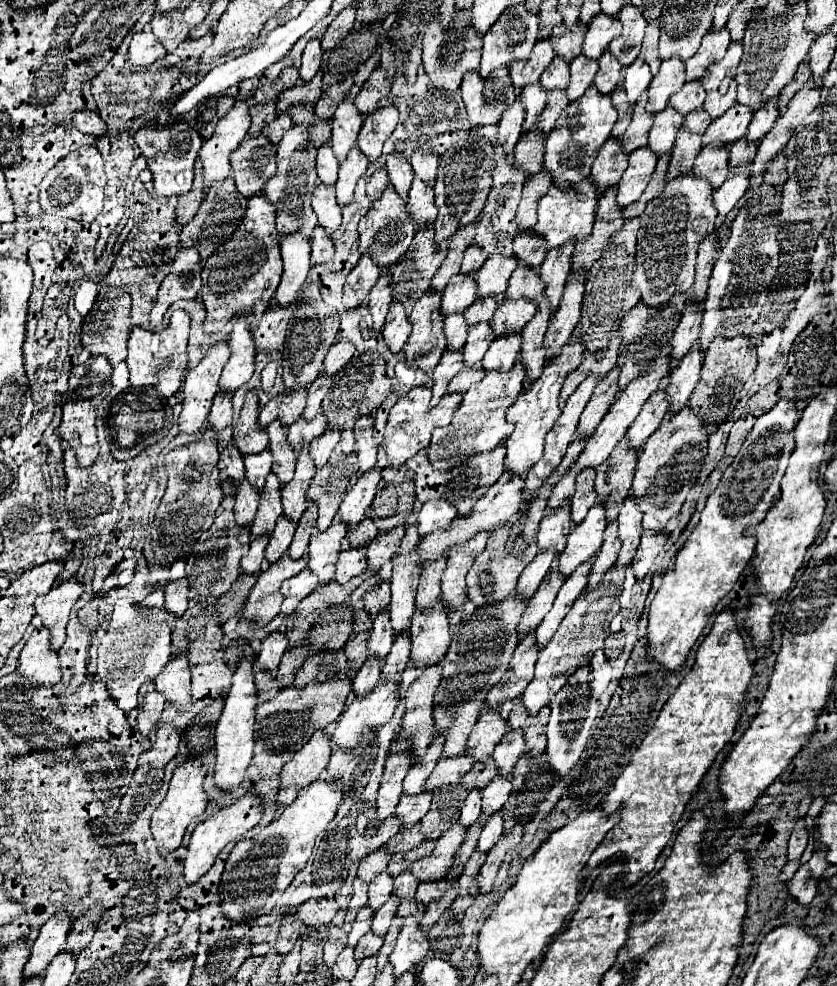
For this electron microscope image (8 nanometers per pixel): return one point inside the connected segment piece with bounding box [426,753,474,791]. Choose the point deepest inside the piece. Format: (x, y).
(449, 770)

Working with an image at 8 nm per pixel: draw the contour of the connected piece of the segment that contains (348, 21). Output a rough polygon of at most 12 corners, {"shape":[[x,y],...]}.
{"shape":[[346,7],[320,39],[322,51],[336,47],[352,29],[356,7]]}

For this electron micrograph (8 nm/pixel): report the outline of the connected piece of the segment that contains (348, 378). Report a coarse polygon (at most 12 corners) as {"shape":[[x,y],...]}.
{"shape":[[376,333],[354,341],[350,365],[334,375],[322,415],[352,451],[354,423],[392,391],[394,355]]}

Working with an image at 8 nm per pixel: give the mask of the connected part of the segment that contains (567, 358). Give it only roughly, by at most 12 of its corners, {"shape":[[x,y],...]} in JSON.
{"shape":[[578,339],[508,409],[508,473],[526,475],[560,415],[560,387],[584,359]]}

